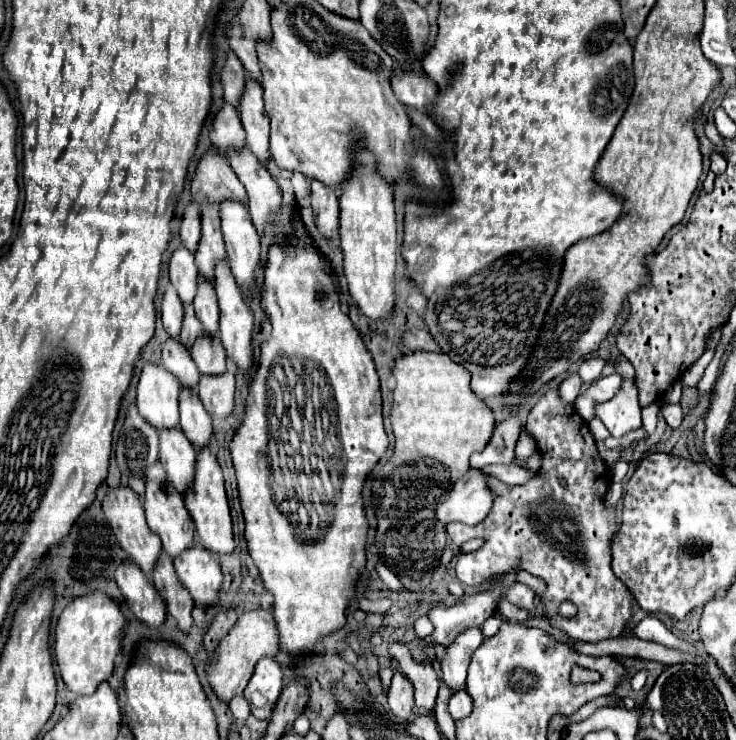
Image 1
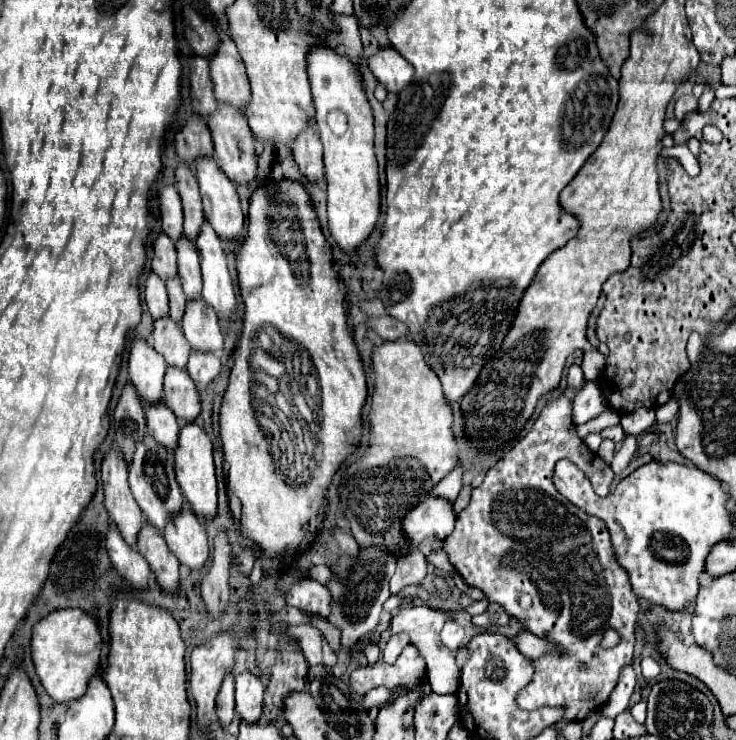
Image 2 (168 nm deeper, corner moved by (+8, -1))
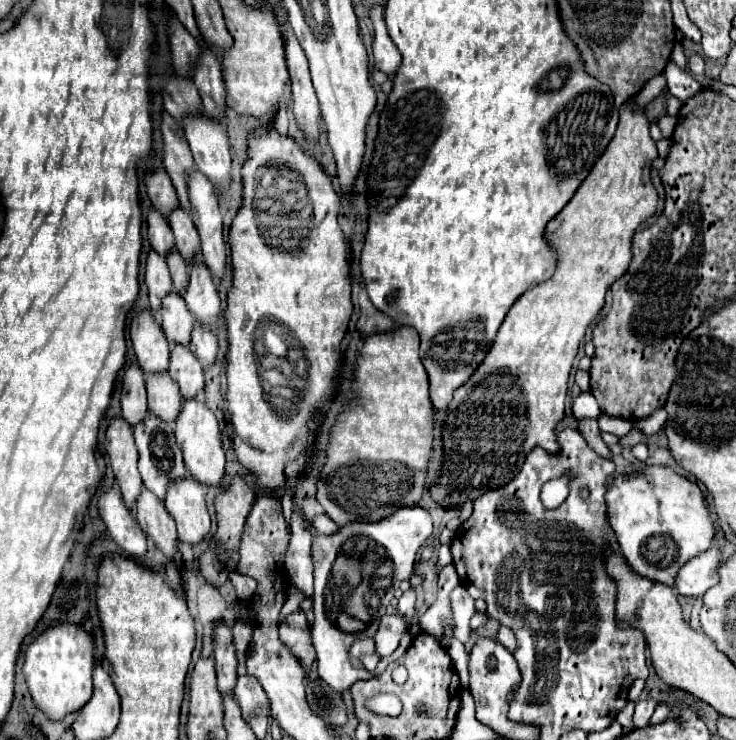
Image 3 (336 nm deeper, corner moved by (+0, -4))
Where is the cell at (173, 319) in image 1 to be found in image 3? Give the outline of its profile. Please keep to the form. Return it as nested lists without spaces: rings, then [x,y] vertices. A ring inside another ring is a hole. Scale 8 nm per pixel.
[[[154,249],[150,251],[148,261],[146,261],[146,287],[150,293],[152,311],[160,309],[162,297],[172,291],[172,279],[170,279],[168,265],[166,265],[164,257],[158,255]]]

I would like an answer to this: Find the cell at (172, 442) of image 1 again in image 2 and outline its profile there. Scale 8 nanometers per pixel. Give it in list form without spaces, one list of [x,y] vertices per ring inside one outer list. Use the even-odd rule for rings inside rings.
[[[158,404],[154,408],[146,410],[146,422],[148,422],[148,434],[154,436],[154,440],[158,440],[158,444],[162,444],[162,448],[166,448],[168,452],[174,454],[174,448],[178,448],[178,420],[176,416],[170,412],[170,408]]]

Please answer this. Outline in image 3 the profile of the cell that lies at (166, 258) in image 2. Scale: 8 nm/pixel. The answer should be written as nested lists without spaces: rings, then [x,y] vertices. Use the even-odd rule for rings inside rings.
[[[154,209],[148,213],[148,239],[160,255],[166,255],[174,247],[174,235],[170,231],[168,219]]]

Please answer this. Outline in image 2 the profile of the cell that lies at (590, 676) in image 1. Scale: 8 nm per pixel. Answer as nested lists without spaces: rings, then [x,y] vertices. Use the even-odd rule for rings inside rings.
[[[564,394],[546,402],[532,430],[522,436],[514,448],[492,466],[486,480],[472,490],[472,500],[458,514],[456,528],[444,540],[444,548],[450,556],[450,564],[470,586],[478,586],[484,594],[490,596],[490,602],[498,602],[532,634],[556,640],[556,644],[562,644],[566,652],[564,656],[556,656],[558,662],[550,662],[550,656],[534,660],[534,678],[518,694],[518,706],[524,710],[536,710],[540,706],[568,706],[564,718],[580,722],[592,708],[606,704],[610,692],[618,684],[620,670],[632,662],[638,598],[630,588],[628,574],[616,562],[610,536],[602,520],[566,502],[566,498],[556,490],[552,474],[556,462],[562,458],[568,458],[586,474],[596,494],[610,494],[614,472],[578,436],[576,424],[572,420],[572,402]],[[606,630],[616,630],[620,634],[620,642],[613,648],[600,646]]]

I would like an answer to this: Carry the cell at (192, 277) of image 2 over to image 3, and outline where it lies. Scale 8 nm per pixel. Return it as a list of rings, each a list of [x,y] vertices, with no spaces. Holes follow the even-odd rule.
[[[178,207],[168,215],[168,223],[174,233],[174,241],[180,255],[186,259],[186,263],[190,263],[190,259],[194,259],[196,249],[200,249],[200,235],[192,223],[192,215]]]

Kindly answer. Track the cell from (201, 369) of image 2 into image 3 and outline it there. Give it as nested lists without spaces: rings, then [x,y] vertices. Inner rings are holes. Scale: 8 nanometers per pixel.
[[[194,323],[190,351],[198,357],[202,367],[212,365],[216,359],[216,353],[218,353],[218,341],[216,341],[214,331],[206,331],[206,327],[198,327],[198,323]]]

